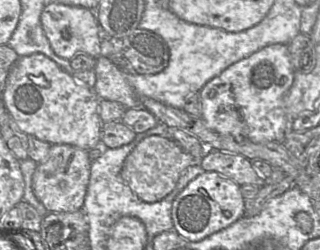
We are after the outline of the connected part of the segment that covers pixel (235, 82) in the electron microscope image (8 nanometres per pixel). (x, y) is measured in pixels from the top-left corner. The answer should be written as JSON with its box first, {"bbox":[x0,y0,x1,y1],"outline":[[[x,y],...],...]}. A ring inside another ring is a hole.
{"bbox":[200,44,294,142],"outline":[[[273,44],[232,64],[200,90],[201,118],[208,128],[241,136],[252,142],[282,142],[291,120],[284,110],[284,97],[294,81],[285,44]]]}

